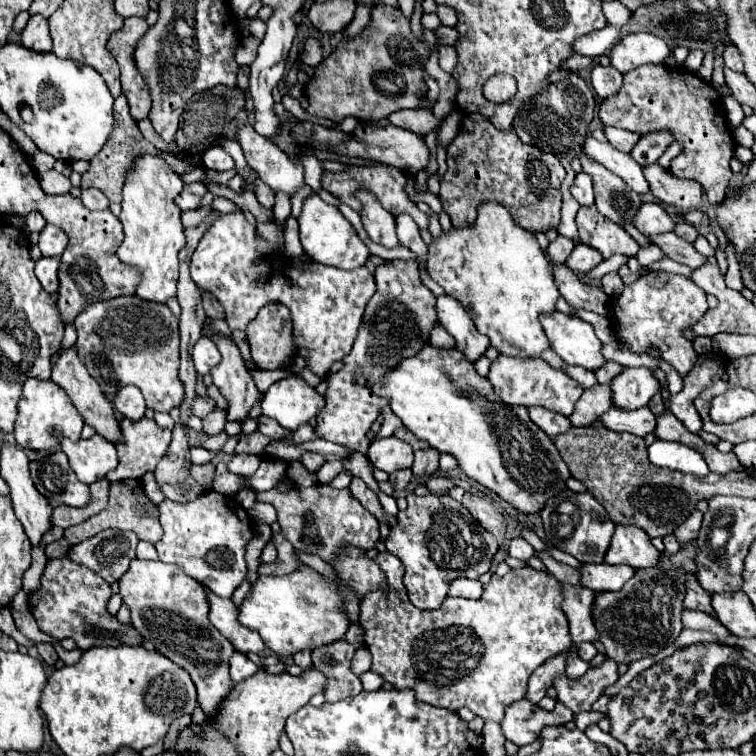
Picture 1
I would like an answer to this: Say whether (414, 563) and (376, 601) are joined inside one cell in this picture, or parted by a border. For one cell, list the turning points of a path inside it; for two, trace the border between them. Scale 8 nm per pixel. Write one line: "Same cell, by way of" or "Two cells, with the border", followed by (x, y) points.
Two cells, with the border (386, 551), (397, 556), (403, 563), (403, 566), (405, 566), (403, 582), (407, 589), (409, 600), (417, 608), (424, 610)

